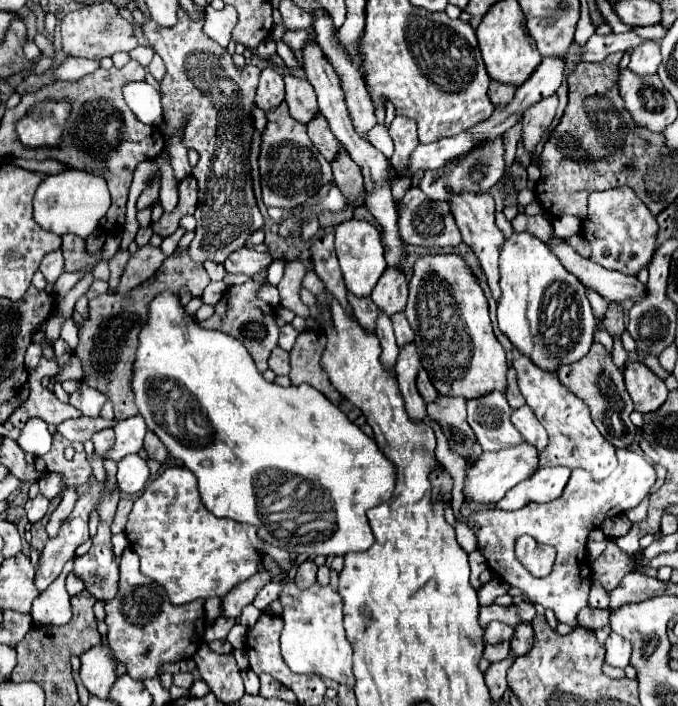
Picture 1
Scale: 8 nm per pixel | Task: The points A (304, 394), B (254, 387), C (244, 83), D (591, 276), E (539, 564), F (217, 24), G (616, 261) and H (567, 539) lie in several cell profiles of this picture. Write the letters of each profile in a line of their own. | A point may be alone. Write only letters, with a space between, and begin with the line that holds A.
A B
C
D
E
F
G
H

